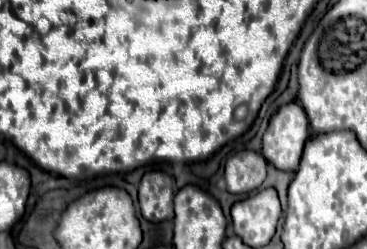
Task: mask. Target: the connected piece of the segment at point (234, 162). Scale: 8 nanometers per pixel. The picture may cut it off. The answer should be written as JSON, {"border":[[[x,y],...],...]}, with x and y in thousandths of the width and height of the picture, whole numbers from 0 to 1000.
{"border":[[[654,606],[616,647],[610,711],[627,775],[681,775],[725,719],[725,639],[703,606]]]}

